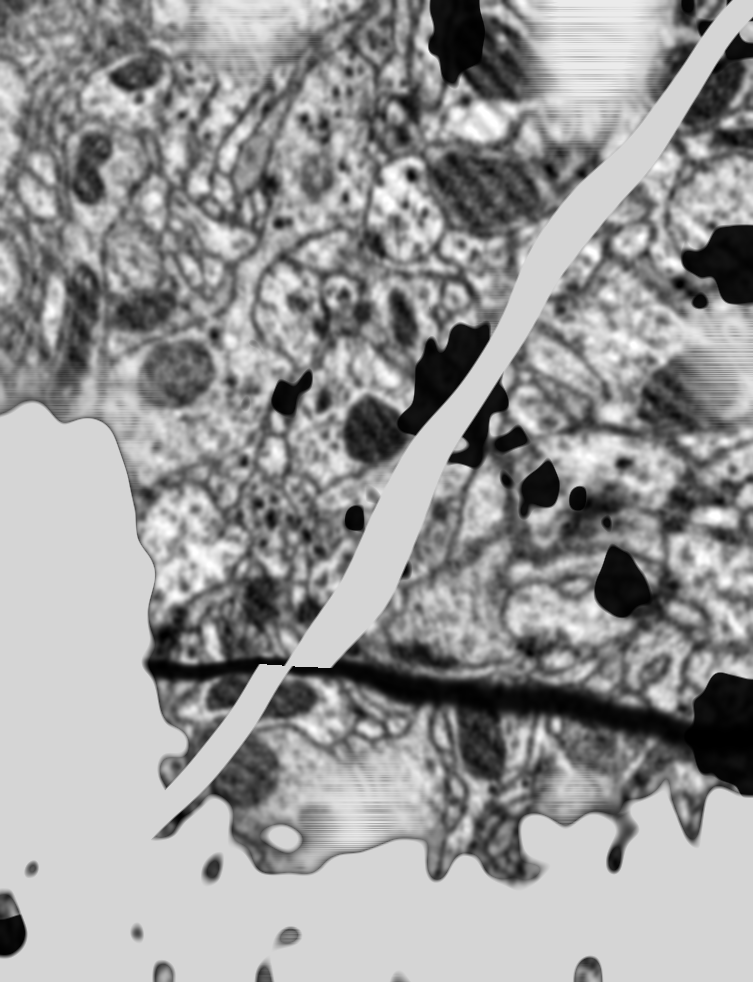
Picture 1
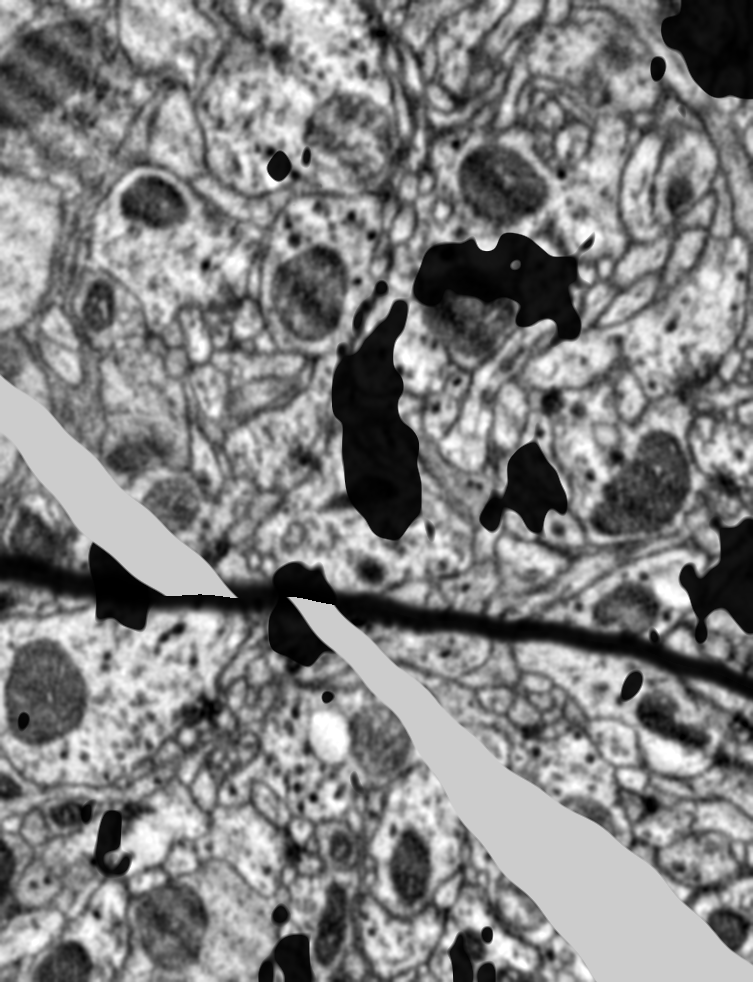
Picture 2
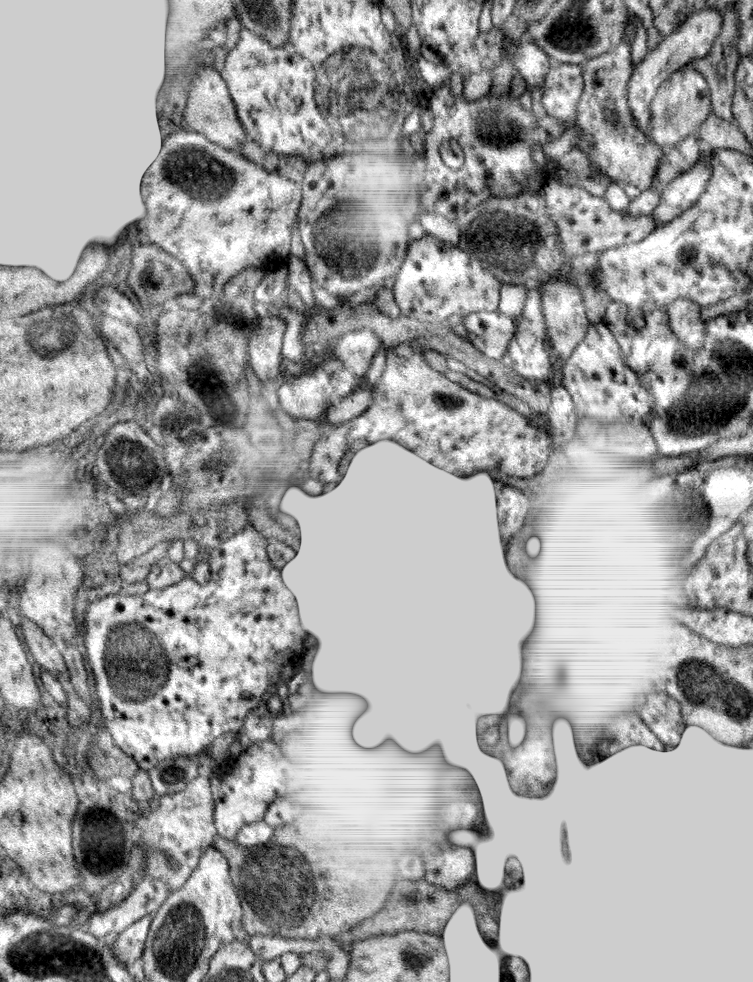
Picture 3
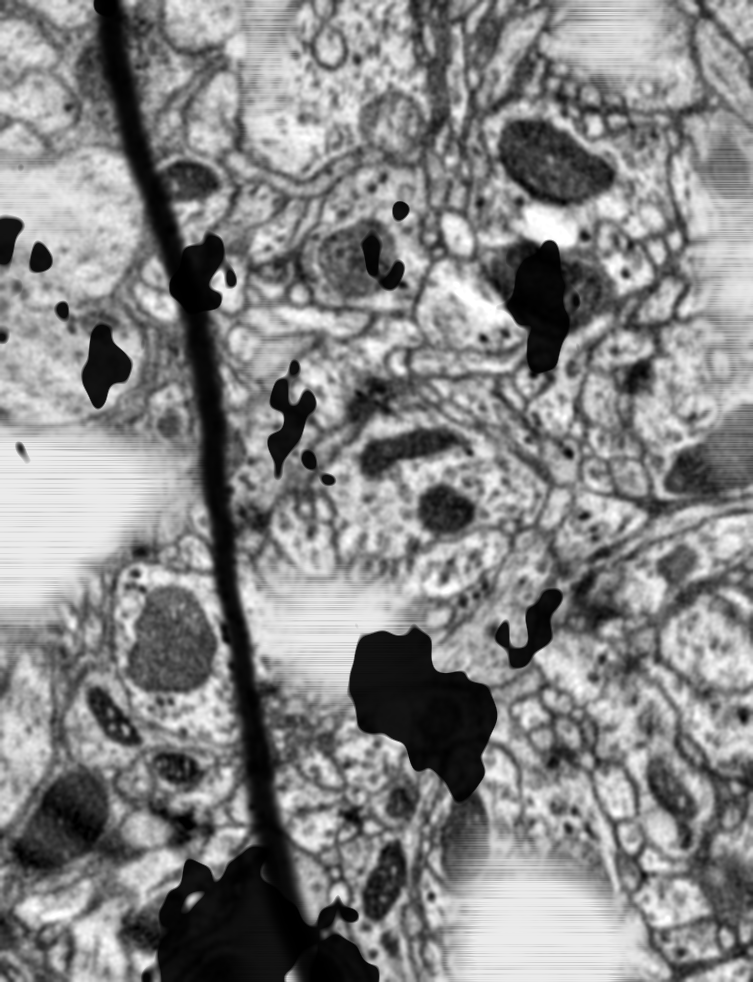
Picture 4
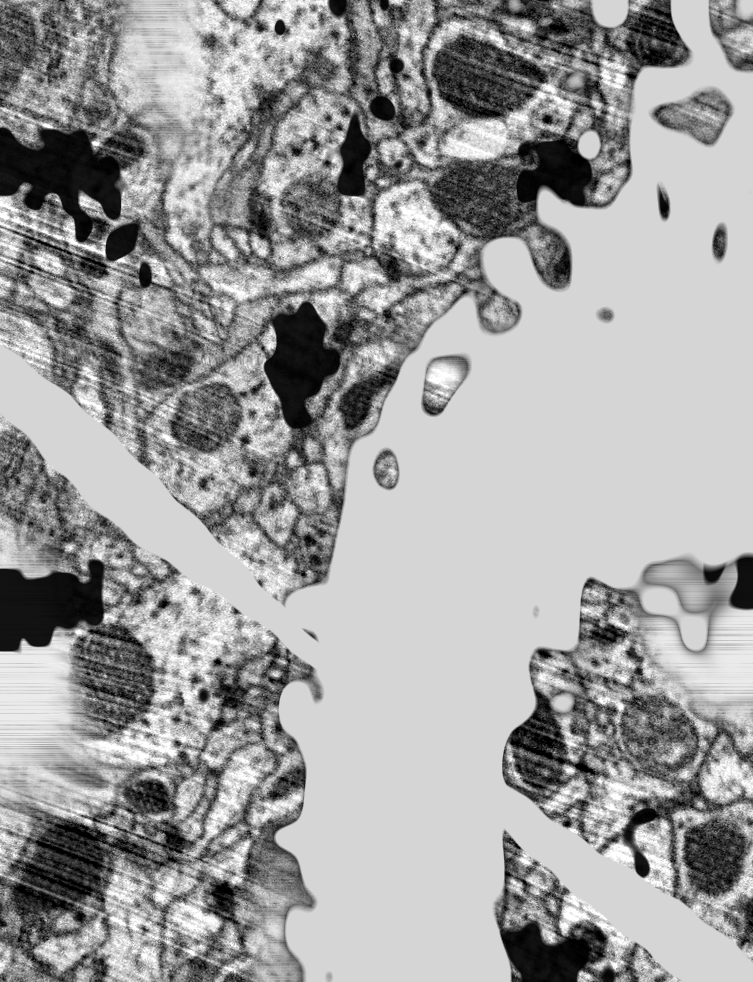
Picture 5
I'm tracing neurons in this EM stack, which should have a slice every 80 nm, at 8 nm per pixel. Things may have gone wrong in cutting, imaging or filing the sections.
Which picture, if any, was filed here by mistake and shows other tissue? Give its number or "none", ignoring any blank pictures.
none

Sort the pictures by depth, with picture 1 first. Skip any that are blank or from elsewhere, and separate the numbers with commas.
1, 5, 4, 2, 3

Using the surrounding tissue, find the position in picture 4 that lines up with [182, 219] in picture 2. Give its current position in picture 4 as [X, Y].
[226, 199]

